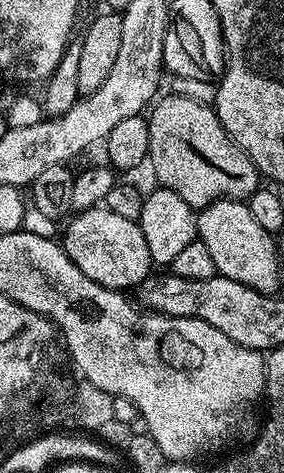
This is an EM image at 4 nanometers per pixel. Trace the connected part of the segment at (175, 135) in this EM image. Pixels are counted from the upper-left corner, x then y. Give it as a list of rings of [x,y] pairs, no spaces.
[[[178,95],[175,99],[168,97],[159,98],[153,104],[148,115],[150,125],[150,153],[149,166],[154,166],[154,175],[161,186],[172,189],[188,201],[188,205],[195,209],[206,207],[217,199],[245,200],[247,196],[258,190],[260,176],[258,166],[247,160],[245,154],[240,153],[237,146],[232,145],[232,140],[222,128],[222,122],[213,106],[201,103],[198,99],[189,99],[186,95]]]

